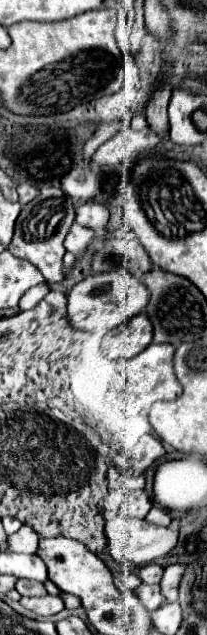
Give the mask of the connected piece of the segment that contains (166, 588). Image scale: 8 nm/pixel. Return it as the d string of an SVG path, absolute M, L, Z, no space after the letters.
M171 564L171 566L165 568L163 580L161 580L161 592L167 598L167 602L175 602L177 600L177 592L179 592L179 582L183 578L183 570L185 570L185 564Z

